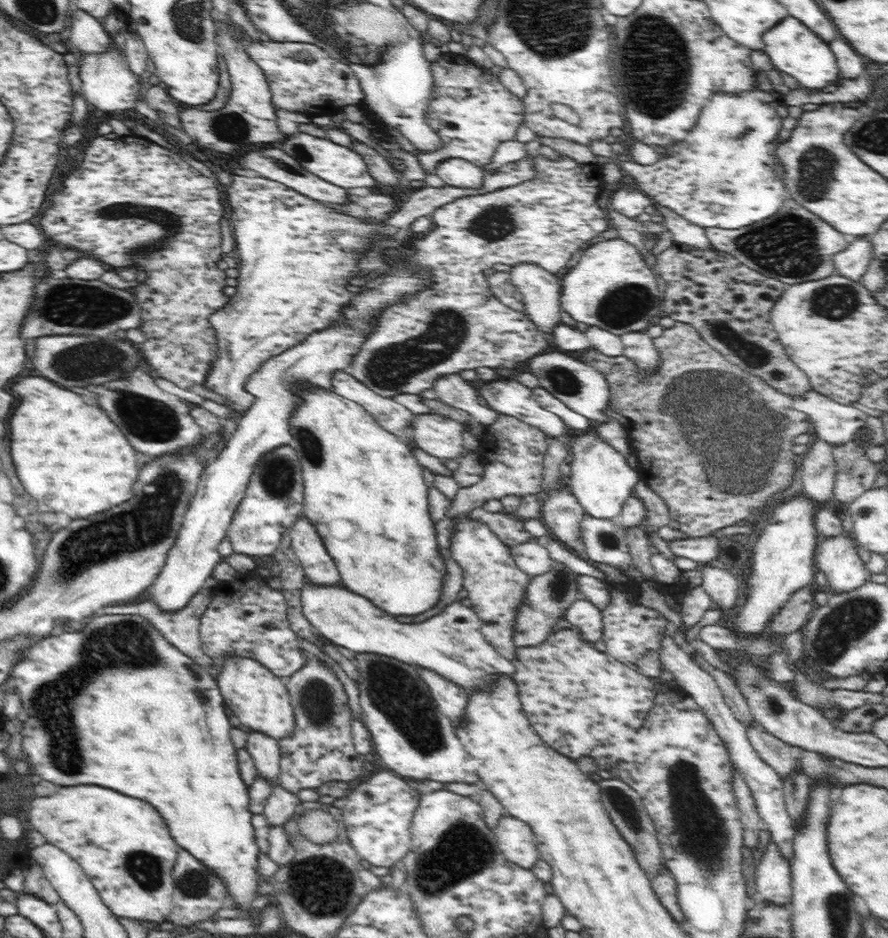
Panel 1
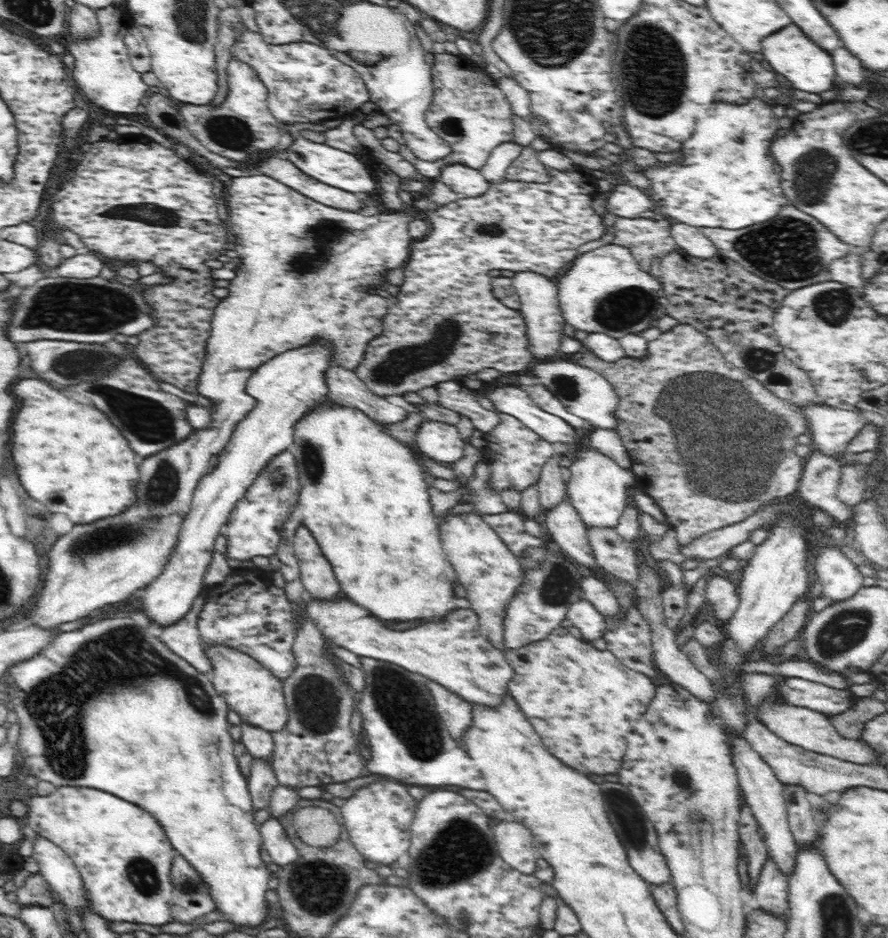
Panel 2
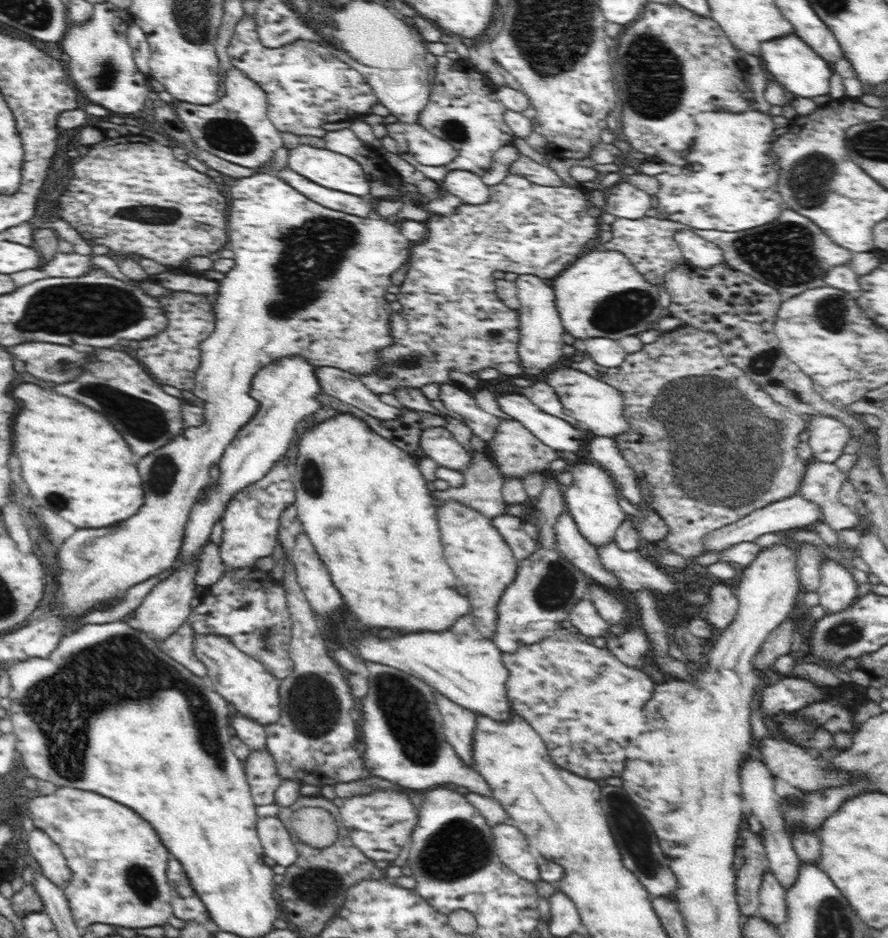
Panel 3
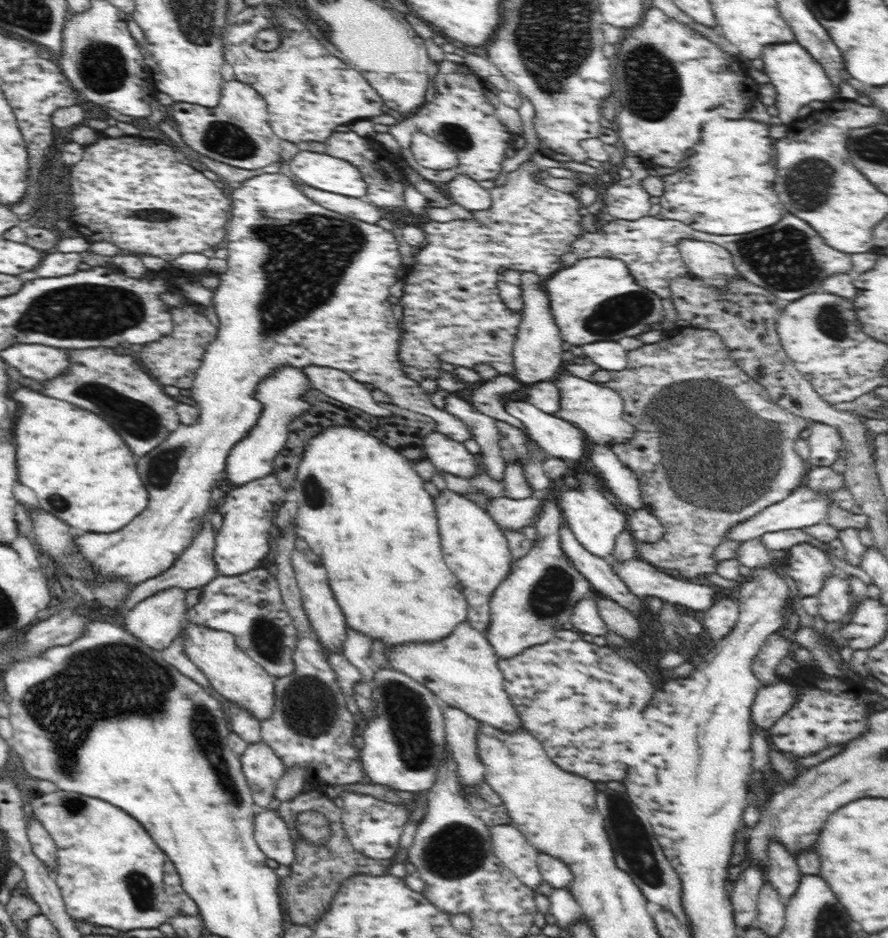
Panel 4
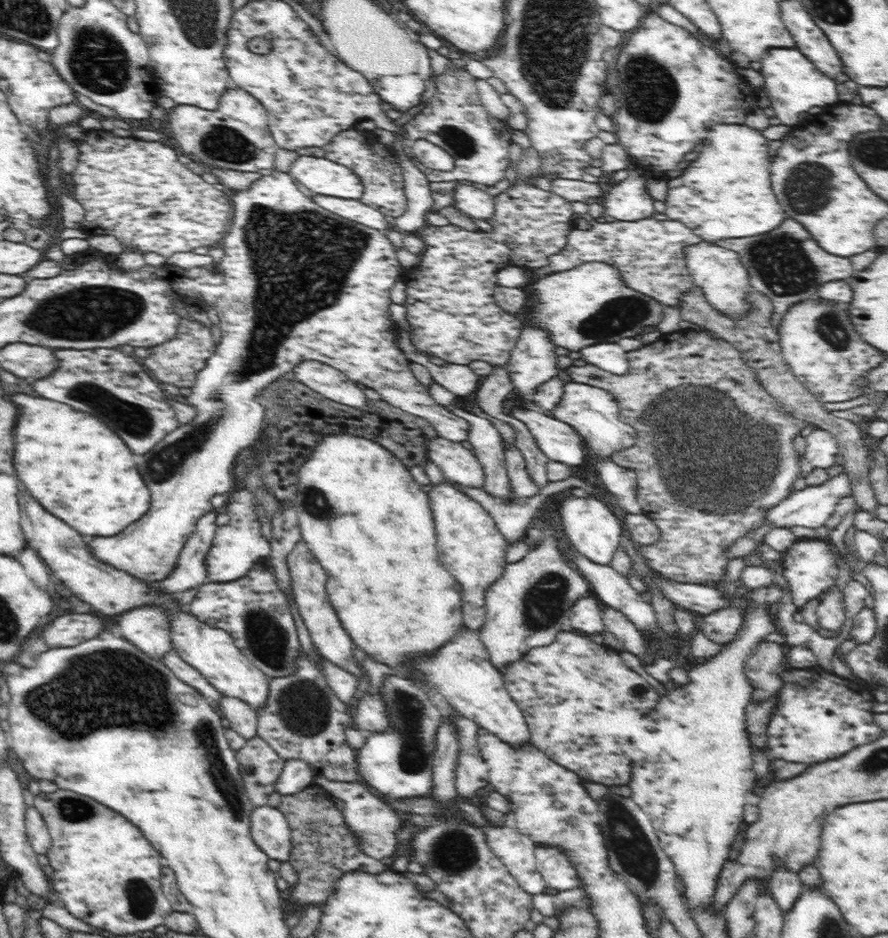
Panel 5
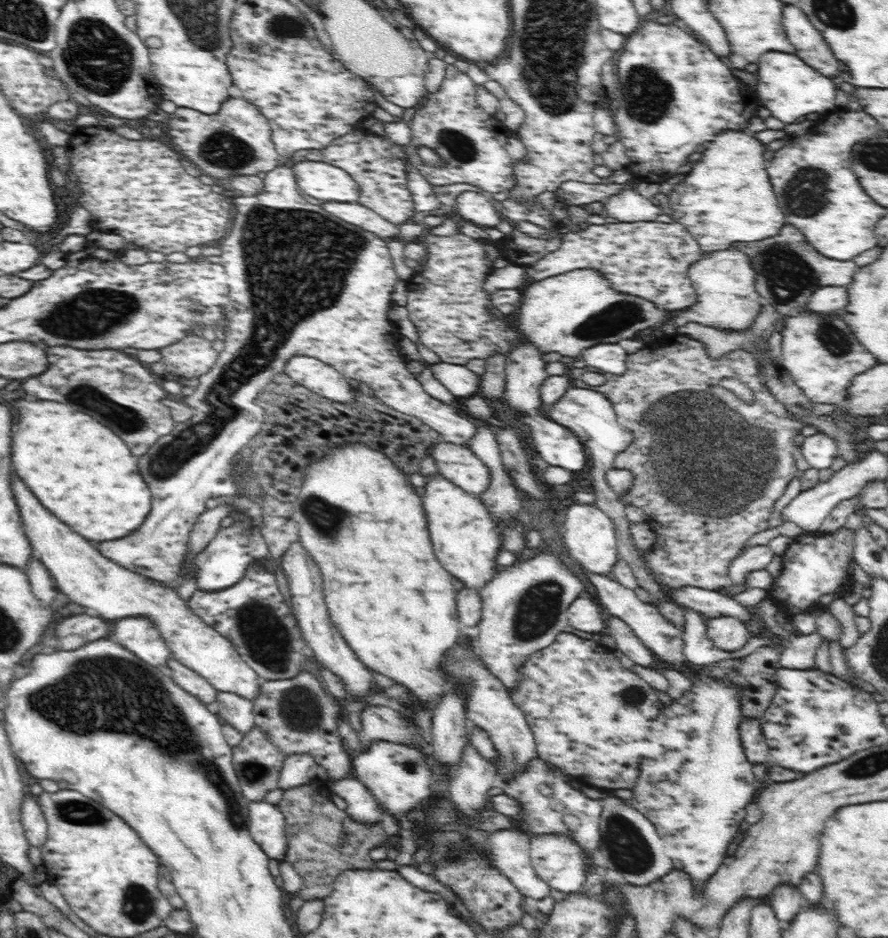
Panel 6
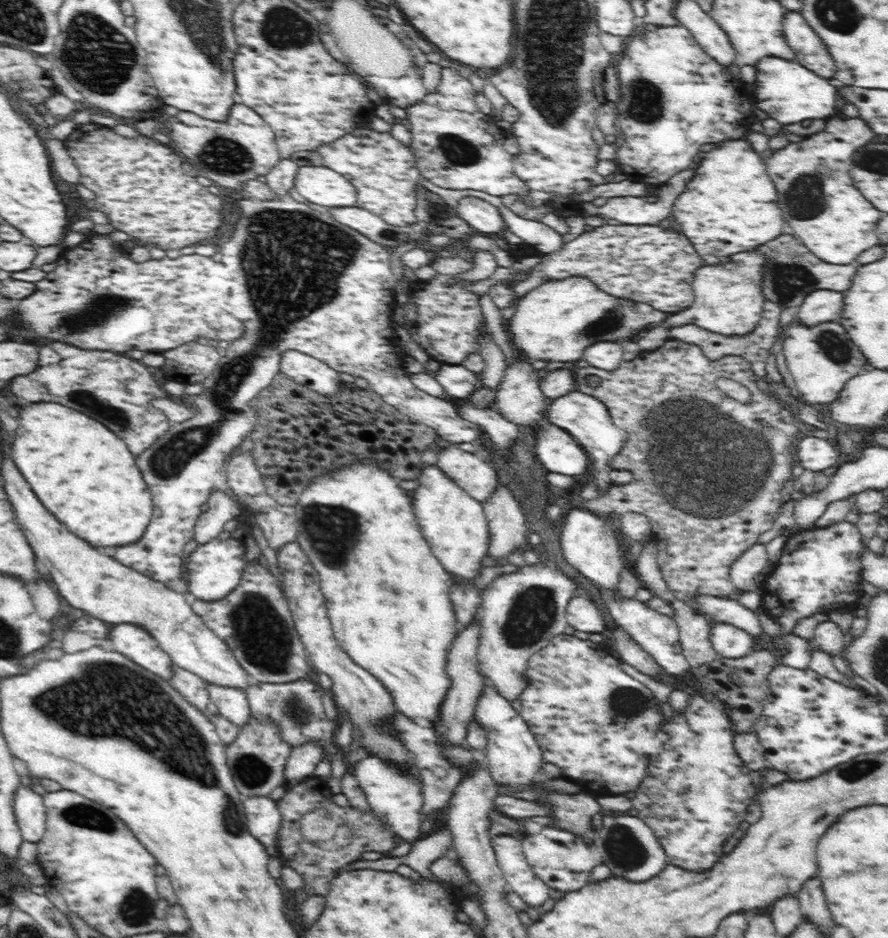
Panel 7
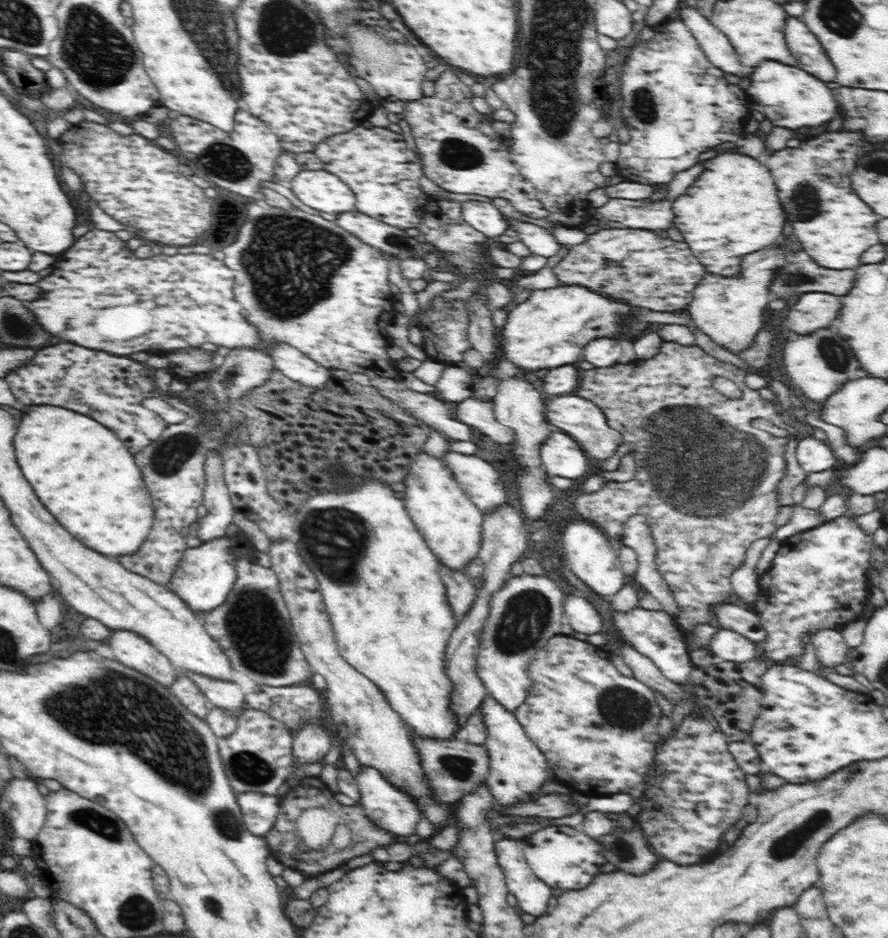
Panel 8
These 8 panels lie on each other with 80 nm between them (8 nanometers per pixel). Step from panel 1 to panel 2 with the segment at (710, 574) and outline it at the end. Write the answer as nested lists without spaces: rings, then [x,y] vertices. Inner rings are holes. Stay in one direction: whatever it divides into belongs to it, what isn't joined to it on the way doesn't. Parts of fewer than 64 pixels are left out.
[[[722,575],[709,578],[705,589],[705,598],[708,604],[713,606],[714,618],[722,621],[722,625],[732,618],[739,605],[736,586]]]

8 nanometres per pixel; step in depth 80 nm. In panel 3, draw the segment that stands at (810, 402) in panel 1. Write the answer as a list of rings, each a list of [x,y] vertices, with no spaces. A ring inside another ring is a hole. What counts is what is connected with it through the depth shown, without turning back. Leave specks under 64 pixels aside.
[[[806,415],[807,429],[810,433],[809,445],[812,448],[812,460],[834,463],[846,448],[846,442],[850,439],[849,428],[843,424],[840,419],[832,417],[832,415]]]

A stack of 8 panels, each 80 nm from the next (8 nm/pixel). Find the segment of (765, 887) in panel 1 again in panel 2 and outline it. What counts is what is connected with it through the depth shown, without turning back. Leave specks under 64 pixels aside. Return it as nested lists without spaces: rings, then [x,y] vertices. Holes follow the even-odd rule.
[[[769,856],[754,886],[760,910],[785,916],[789,907],[788,882],[789,876],[780,873],[780,868],[776,867],[774,859]]]

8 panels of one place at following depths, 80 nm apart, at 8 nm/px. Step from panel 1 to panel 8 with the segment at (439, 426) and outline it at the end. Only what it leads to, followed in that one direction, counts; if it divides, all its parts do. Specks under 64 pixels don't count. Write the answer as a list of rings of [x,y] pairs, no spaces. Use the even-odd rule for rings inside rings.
[[[448,451],[442,456],[456,482],[468,498],[482,511],[492,512],[502,503],[511,501],[507,496],[500,474],[477,454],[468,455]]]

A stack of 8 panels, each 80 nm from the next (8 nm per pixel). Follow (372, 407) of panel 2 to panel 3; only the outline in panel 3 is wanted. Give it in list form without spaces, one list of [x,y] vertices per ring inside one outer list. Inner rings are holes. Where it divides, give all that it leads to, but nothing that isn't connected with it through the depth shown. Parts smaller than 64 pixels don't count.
[[[323,366],[316,368],[316,377],[322,387],[323,397],[326,399],[344,400],[360,408],[362,412],[383,421],[396,420],[400,416],[399,408],[382,402],[379,395],[368,389],[358,375],[339,368]]]

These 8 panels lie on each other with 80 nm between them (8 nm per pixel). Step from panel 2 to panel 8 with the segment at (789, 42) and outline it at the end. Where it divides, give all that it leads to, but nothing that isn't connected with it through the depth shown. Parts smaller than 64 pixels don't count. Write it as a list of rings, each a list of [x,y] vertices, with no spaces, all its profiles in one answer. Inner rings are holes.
[[[762,61],[754,68],[752,84],[745,92],[754,102],[754,110],[766,114],[768,120],[778,127],[798,130],[810,126],[812,130],[826,126],[826,122],[839,118],[838,101],[834,99],[833,85],[814,77],[799,66],[786,66],[778,61]]]

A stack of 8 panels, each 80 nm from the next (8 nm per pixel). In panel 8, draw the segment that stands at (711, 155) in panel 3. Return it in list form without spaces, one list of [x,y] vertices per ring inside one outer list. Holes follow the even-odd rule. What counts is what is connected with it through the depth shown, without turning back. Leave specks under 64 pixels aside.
[[[718,154],[714,156],[714,160],[710,158],[704,162],[704,172],[686,190],[686,194],[677,196],[673,200],[673,225],[681,232],[694,256],[704,265],[706,273],[714,273],[722,278],[738,278],[741,271],[741,258],[745,254],[762,250],[774,244],[778,236],[782,236],[786,218],[776,192],[778,190],[774,186],[772,174],[768,172],[766,166],[754,164],[746,156]]]

